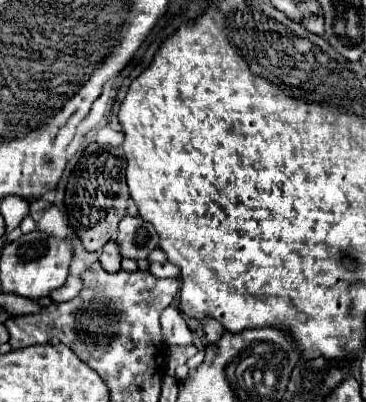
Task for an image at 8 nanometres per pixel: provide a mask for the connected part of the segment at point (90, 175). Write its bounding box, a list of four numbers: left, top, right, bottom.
[54,144,128,252]

